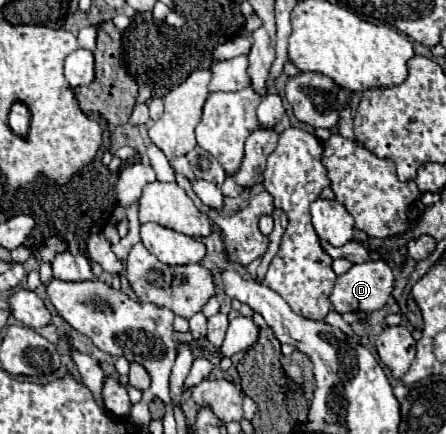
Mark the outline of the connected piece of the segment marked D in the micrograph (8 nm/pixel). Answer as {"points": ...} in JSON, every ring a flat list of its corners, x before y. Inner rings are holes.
{"points":[[366,261,352,265,344,275,338,275,330,301,334,311,376,311,382,309,394,289,392,267,384,261]]}

